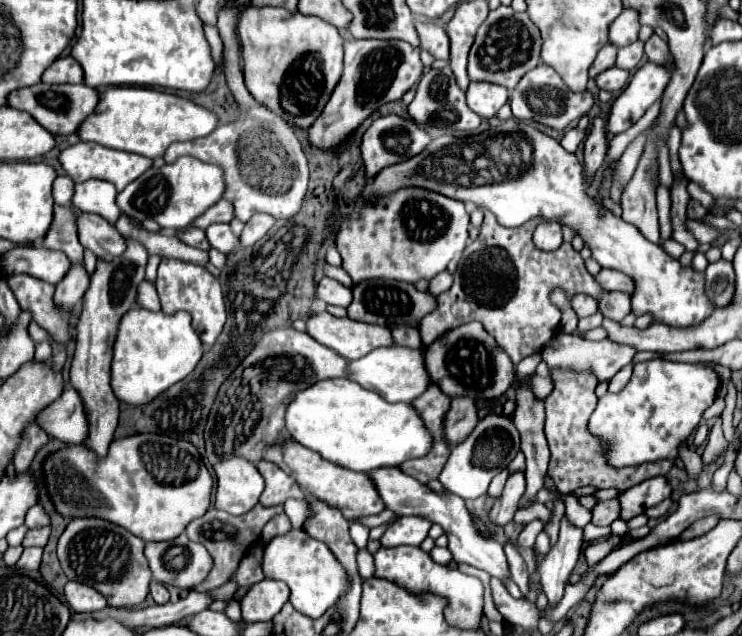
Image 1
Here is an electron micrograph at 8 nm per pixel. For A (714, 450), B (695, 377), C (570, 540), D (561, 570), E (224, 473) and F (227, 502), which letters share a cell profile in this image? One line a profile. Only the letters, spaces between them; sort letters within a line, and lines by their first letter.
A
B
C D
E F

